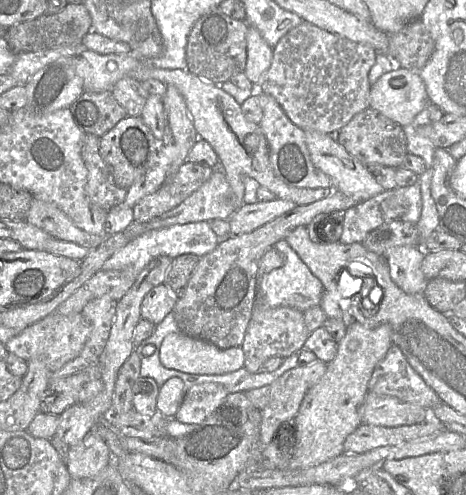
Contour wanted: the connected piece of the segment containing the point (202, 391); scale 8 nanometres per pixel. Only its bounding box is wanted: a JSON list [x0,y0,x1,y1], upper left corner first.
[175,382,228,425]

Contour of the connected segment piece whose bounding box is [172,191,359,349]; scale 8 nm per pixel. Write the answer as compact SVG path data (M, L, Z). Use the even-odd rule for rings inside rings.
M333 191L329 197L312 204L297 206L252 232L221 240L213 251L199 258L184 294L178 299L172 310L179 331L188 336L210 342L221 349L241 346L257 297L257 273L262 256L278 241L285 239L296 227L306 227L318 214L343 213L358 203L359 199L353 196Z

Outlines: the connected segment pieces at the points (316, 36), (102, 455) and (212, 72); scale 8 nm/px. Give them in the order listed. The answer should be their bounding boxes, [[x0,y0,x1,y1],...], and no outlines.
[[257,22,377,134],[67,431,111,479],[186,6,247,85]]

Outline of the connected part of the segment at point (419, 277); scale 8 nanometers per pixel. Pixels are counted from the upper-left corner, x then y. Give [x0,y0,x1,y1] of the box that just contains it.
[386,245,428,294]

